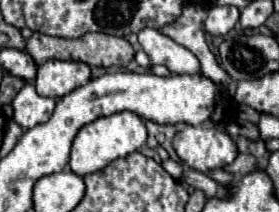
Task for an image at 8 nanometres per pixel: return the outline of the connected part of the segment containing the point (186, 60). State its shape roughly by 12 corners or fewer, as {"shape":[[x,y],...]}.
{"shape":[[156,28],[138,32],[152,64],[200,74],[198,58]]}

